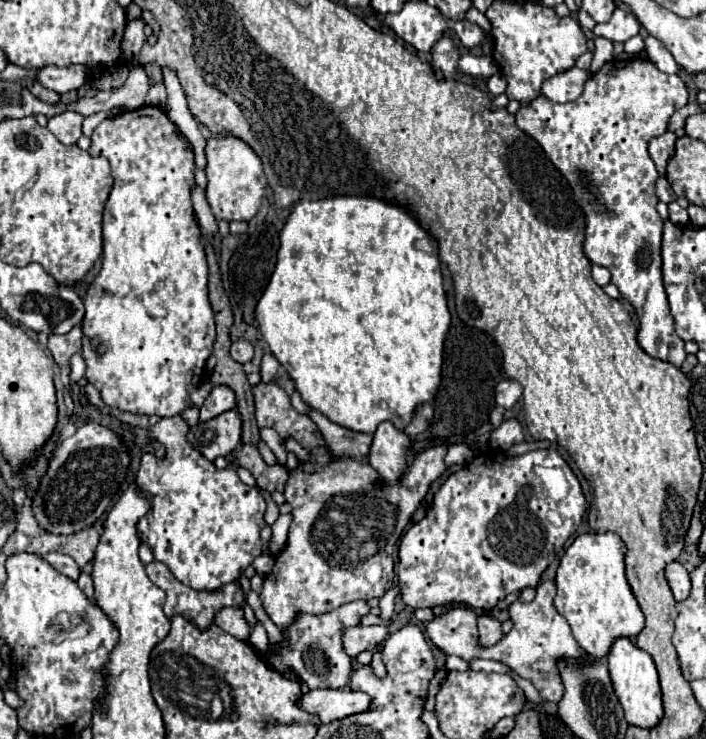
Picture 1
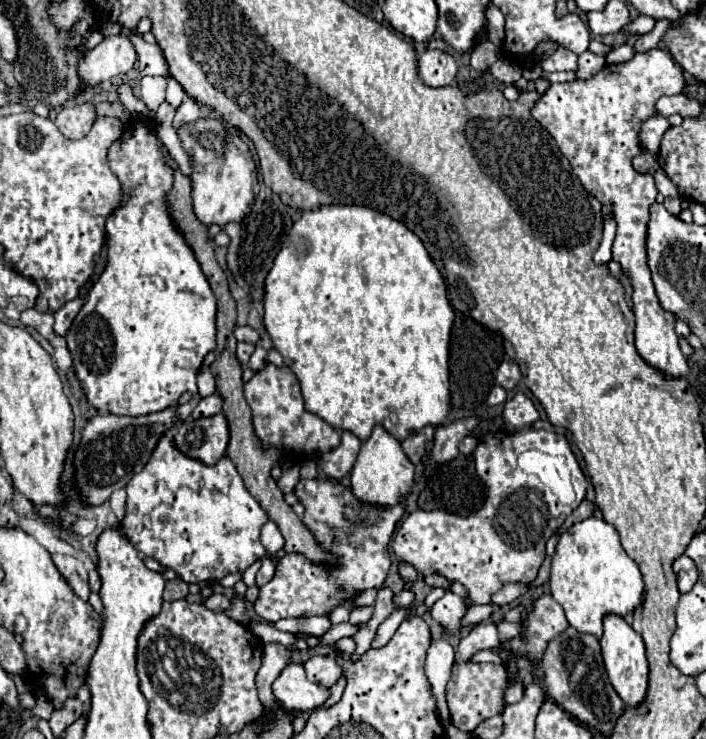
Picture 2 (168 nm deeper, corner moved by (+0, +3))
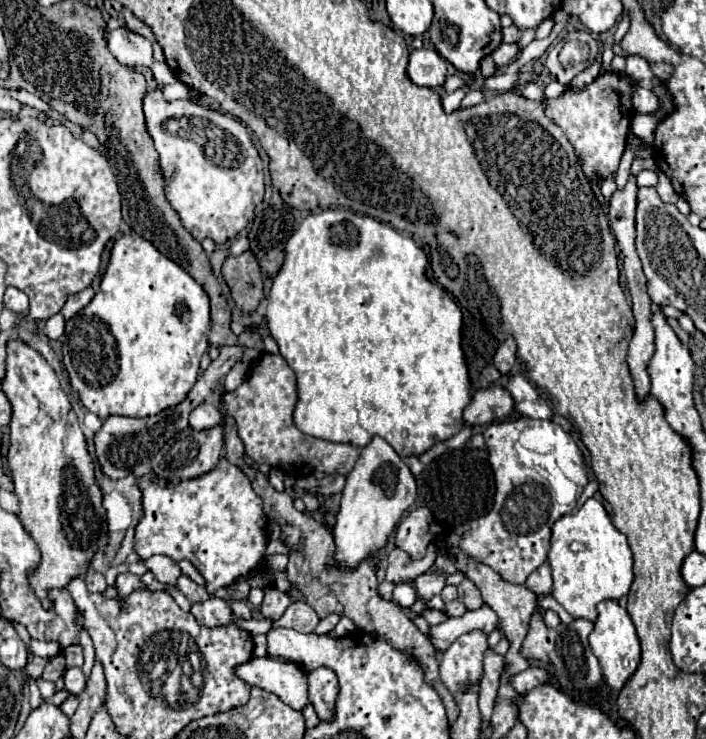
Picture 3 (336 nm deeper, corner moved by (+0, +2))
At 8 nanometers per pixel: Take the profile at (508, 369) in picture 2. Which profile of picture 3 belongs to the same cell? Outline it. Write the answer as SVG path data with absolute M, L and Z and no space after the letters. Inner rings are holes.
M508 337L494 355L494 367L500 371L500 375L510 375L516 365L516 343L512 337Z

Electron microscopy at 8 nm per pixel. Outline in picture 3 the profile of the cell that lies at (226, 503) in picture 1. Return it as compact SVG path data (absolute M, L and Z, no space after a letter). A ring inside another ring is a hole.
M220 459L218 465L194 479L166 483L162 485L156 479L156 473L148 471L138 479L138 487L142 491L142 519L136 525L136 543L134 551L146 561L152 555L166 555L176 563L188 559L200 575L206 579L206 589L214 593L220 587L228 587L234 583L236 577L256 571L264 559L264 551L268 545L268 519L262 511L260 497L252 491L248 477L232 465L228 459Z

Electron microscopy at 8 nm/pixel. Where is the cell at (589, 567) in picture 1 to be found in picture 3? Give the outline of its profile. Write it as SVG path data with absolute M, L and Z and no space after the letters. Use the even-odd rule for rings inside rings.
M588 499L578 511L560 517L552 525L550 543L552 545L548 551L548 563L552 567L552 577L554 577L552 597L574 619L594 621L596 605L600 601L606 599L620 601L620 597L628 595L630 585L634 581L632 553L626 543L626 537L612 525L600 501ZM574 543L580 544L574 549Z

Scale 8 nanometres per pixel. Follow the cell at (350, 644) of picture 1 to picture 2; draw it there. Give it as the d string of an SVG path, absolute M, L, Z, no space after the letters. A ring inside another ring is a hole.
M312 616L312 618L282 618L274 624L278 630L284 632L306 632L308 636L322 636L330 628L330 620L326 616Z

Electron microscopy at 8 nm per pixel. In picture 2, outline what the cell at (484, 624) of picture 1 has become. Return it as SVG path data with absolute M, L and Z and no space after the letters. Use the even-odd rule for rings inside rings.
M480 622L456 646L454 664L470 662L470 658L476 652L488 650L488 648L498 648L498 646L500 646L500 640L498 640L498 632L496 632L496 624L494 622Z

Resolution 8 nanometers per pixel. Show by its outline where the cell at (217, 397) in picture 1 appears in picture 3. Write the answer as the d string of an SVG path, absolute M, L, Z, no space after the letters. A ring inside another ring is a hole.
M200 403L192 413L190 413L190 427L192 429L210 429L214 425L220 425L220 409L218 405L212 403Z

